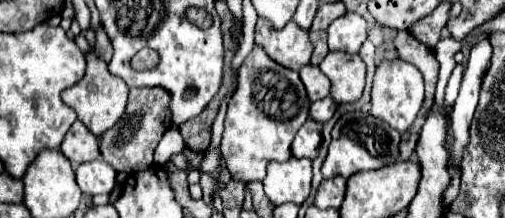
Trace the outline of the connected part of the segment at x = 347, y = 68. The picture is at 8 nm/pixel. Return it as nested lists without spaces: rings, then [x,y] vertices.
[[[328,52],[320,70],[332,82],[332,98],[336,104],[350,104],[360,100],[366,84],[366,64],[360,54]]]

